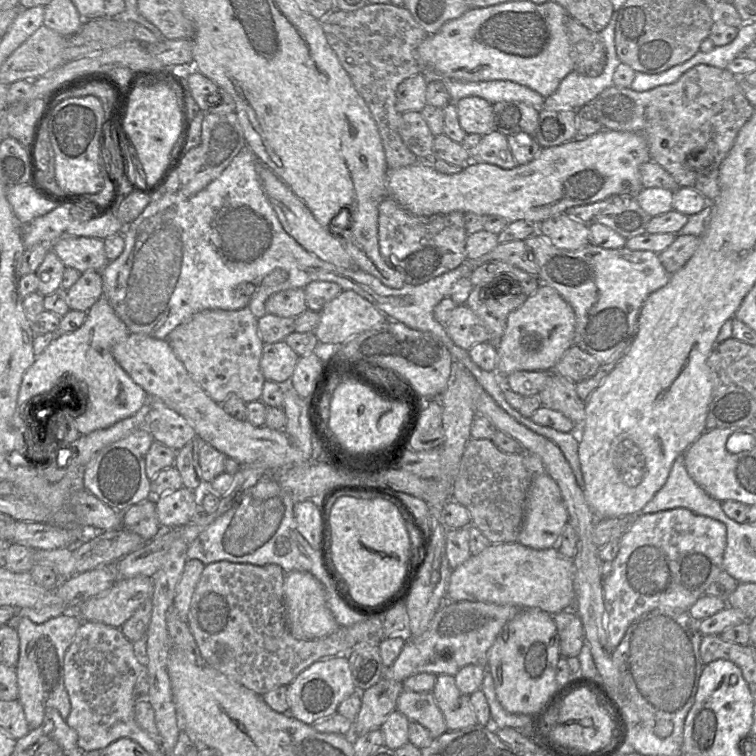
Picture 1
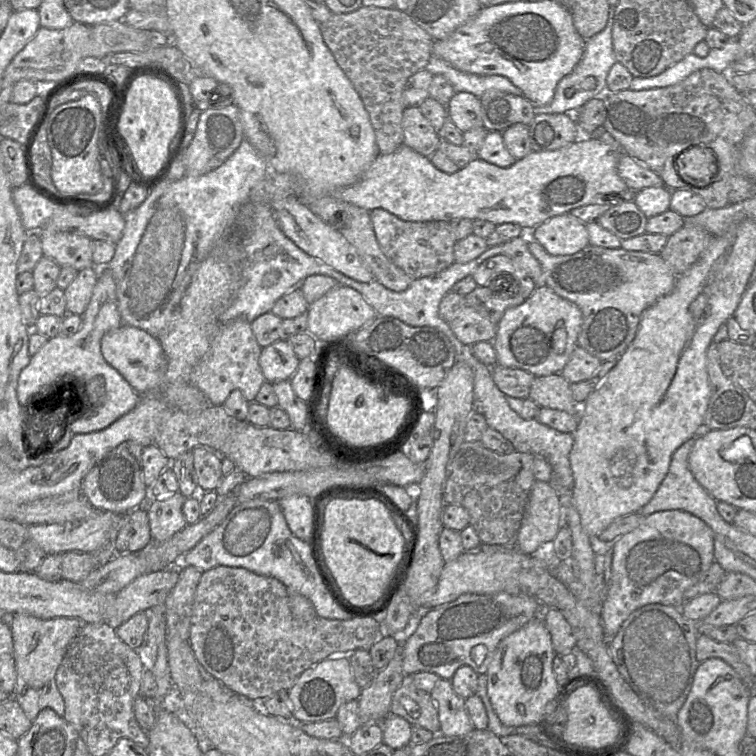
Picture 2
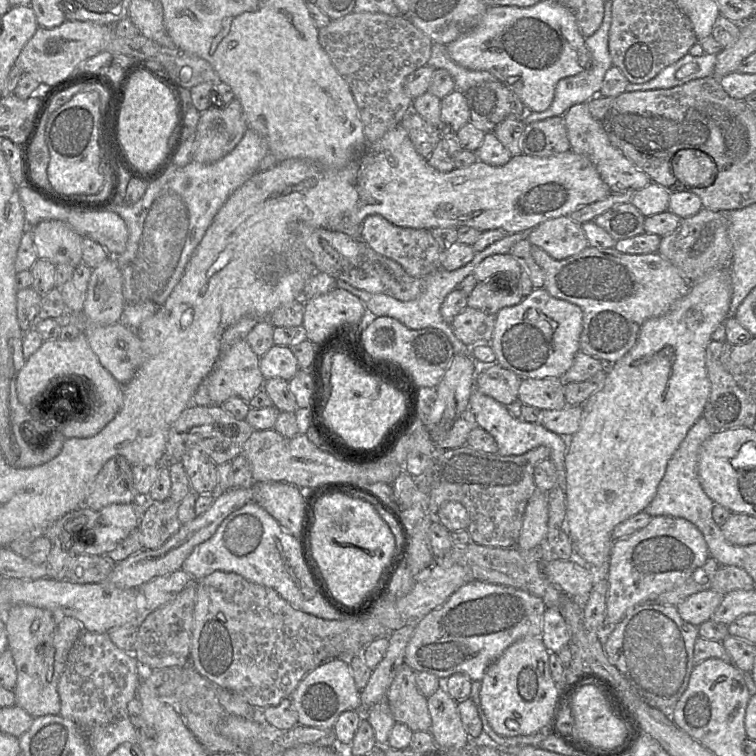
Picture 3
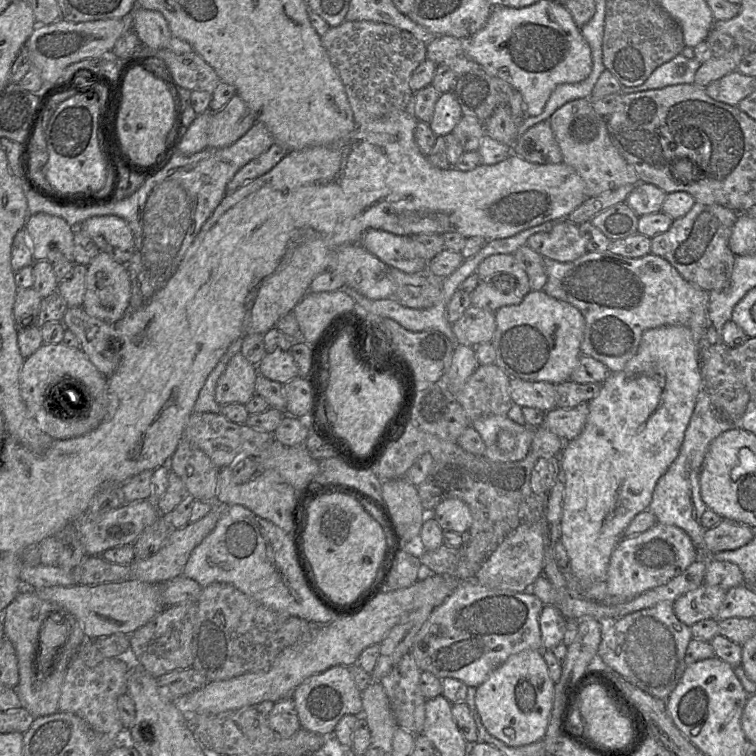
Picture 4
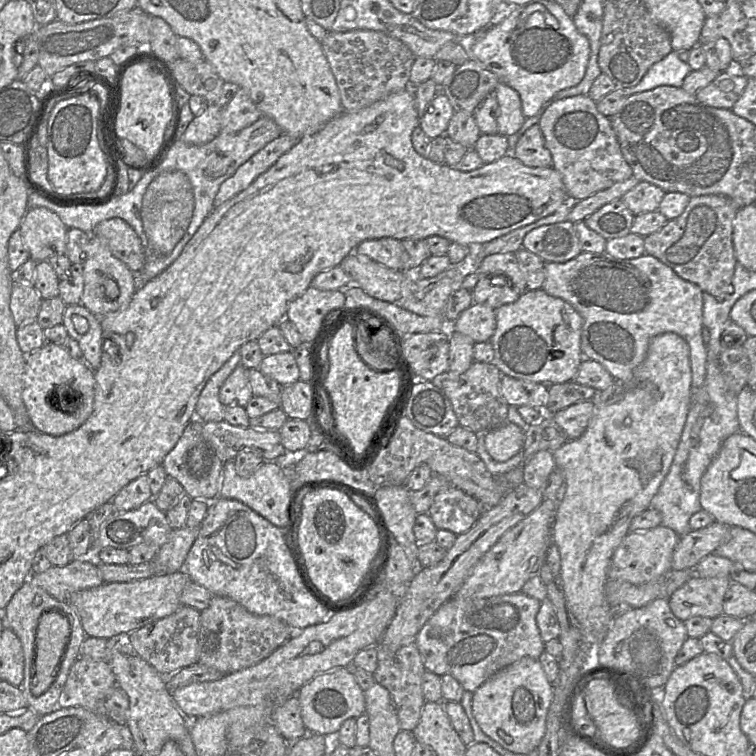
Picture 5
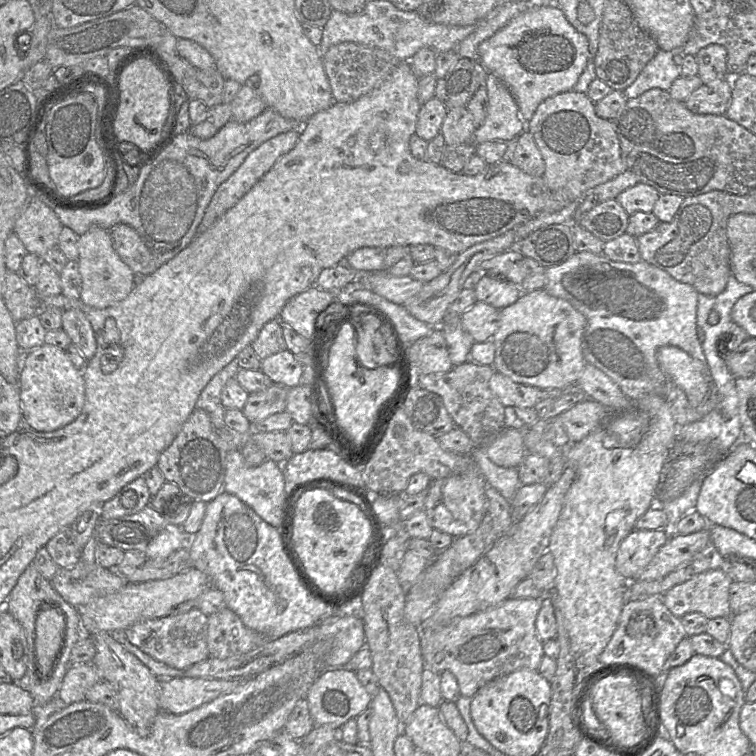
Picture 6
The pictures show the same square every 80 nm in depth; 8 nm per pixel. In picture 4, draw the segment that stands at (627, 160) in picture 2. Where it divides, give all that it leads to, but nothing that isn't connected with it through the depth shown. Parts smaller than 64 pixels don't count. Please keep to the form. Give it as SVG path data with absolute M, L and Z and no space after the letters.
M589 98L565 103L551 115L549 122L561 149L562 162L573 167L583 179L588 197L640 183L635 170L613 145L605 119L595 112Z

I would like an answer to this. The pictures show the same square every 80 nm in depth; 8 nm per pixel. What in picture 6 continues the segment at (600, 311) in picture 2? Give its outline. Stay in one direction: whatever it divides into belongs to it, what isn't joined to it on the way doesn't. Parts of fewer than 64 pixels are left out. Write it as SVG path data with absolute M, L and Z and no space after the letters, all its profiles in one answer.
M577 251L564 263L546 268L544 289L552 296L568 301L585 316L582 354L586 364L603 371L631 401L650 394L660 395L668 403L675 421L682 426L704 417L689 404L685 392L670 380L657 360L659 348L670 345L681 348L695 360L707 363L698 338L698 292L693 286L674 279L668 272L644 260L620 262L611 260L603 253Z

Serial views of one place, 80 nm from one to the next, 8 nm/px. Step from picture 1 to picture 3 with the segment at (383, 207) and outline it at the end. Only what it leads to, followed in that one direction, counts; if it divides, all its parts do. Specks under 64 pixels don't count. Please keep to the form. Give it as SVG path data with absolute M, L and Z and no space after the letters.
M380 214L369 215L365 218L360 229L360 238L377 253L398 262L411 276L422 278L441 268L441 255L438 242L429 229L415 229L392 224Z

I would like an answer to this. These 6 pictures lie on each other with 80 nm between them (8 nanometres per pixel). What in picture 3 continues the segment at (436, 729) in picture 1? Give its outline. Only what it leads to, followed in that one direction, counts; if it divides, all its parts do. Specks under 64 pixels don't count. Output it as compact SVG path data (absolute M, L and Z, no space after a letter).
M404 663L386 692L386 701L396 722L407 725L413 732L429 732L427 698L419 691L415 676L416 672Z

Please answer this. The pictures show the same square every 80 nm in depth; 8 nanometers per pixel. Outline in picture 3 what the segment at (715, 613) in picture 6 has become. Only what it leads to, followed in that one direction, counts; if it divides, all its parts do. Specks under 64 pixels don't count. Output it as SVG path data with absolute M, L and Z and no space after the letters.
M709 589L689 596L676 608L684 621L698 627L711 619L722 600L723 595Z

